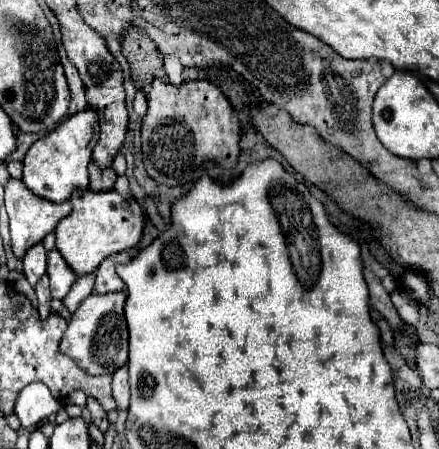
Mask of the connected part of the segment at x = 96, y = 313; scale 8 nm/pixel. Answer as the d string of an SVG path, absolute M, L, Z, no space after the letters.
M125 292L113 294L91 294L81 302L77 312L73 314L67 332L61 338L59 350L69 356L81 370L89 376L97 374L113 374L121 366L127 364L127 322L123 316Z

